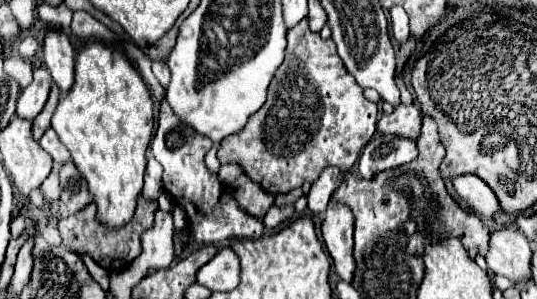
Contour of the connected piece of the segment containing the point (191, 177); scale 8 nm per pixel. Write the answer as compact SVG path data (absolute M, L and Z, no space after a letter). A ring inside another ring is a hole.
M167 101L161 103L159 109L159 121L157 121L157 133L151 141L151 151L155 159L163 165L163 189L173 195L175 203L181 205L187 213L189 223L189 235L197 243L213 243L219 245L227 239L259 239L263 237L265 225L259 217L249 215L243 211L237 203L237 199L223 191L223 183L219 181L217 173L211 173L205 165L205 155L213 147L213 141L209 137L199 135L195 129L191 129L187 123L179 121L173 113L173 109L167 105Z

